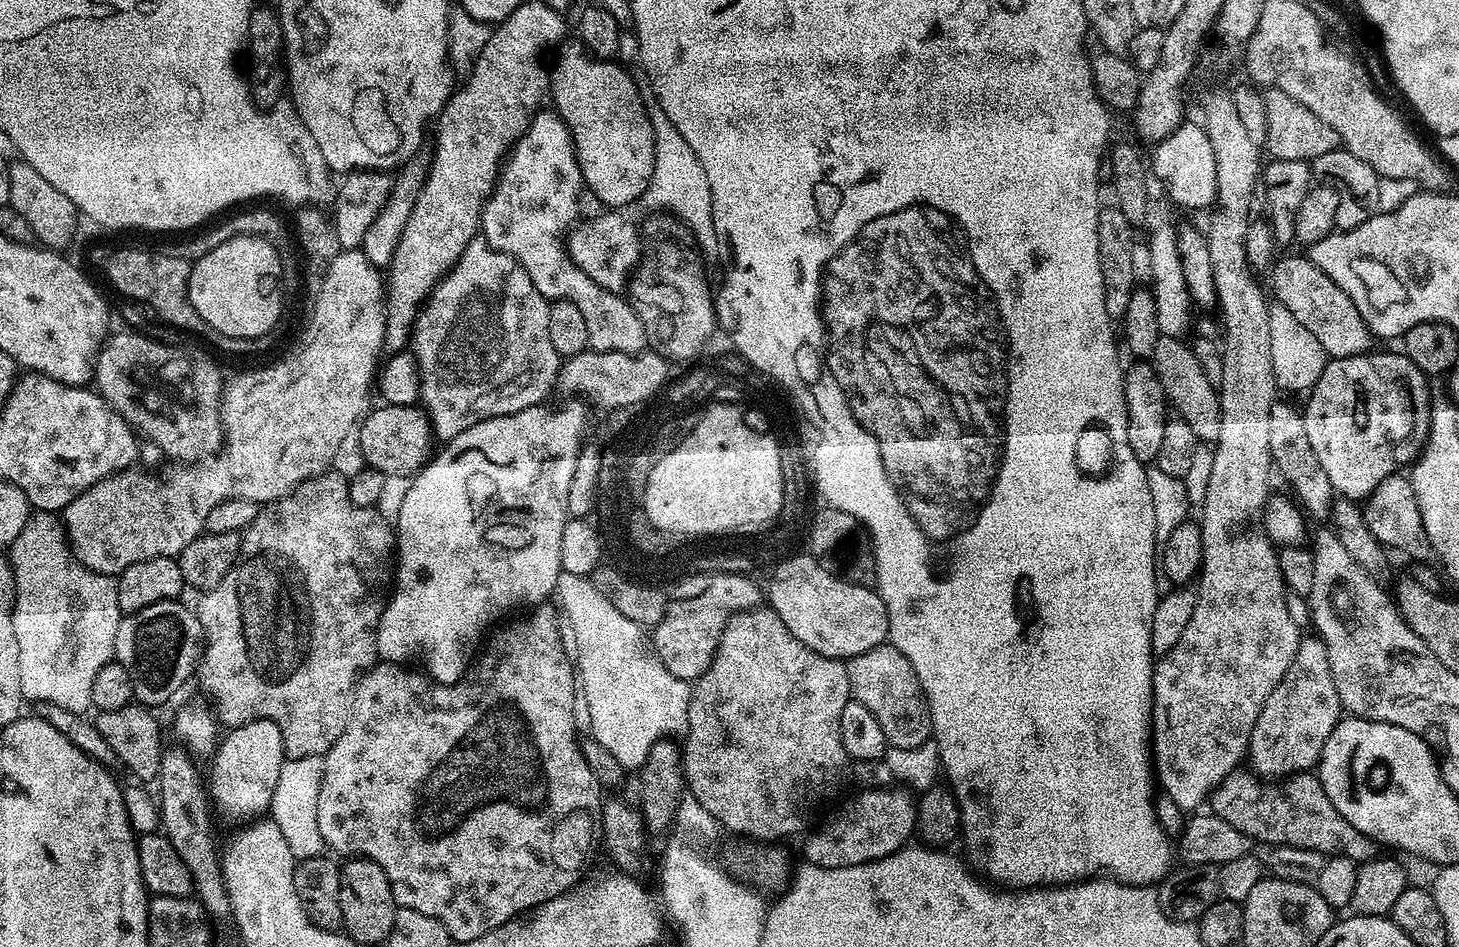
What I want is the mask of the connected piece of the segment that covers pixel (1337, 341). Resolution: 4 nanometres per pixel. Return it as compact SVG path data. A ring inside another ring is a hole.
M1307 255L1284 256L1273 263L1270 269L1272 276L1272 292L1275 303L1286 306L1318 342L1322 342L1322 350L1328 353L1329 357L1337 356L1360 356L1373 347L1374 337L1372 331L1366 326L1362 314L1358 314L1358 308L1338 286L1314 262L1309 260Z

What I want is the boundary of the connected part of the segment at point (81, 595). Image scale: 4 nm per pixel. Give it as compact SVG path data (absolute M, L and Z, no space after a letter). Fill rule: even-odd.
M39 510L33 511L29 515L22 534L18 534L18 538L13 542L10 549L10 563L12 573L16 579L16 608L12 612L12 617L14 618L14 634L18 638L18 670L22 674L22 694L25 701L35 702L36 704L50 702L54 706L62 706L62 710L70 710L81 714L87 713L92 708L94 678L97 676L98 670L102 670L102 666L113 663L116 655L116 635L122 619L117 581L111 576L91 572L86 566L79 564L72 554L63 523L53 513Z

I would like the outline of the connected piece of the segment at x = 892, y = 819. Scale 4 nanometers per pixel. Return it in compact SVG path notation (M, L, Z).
M900 786L865 787L863 791L853 800L846 801L841 808L833 807L833 812L803 837L803 859L807 863L823 868L862 866L894 854L911 841L908 839L914 836L918 828L918 804L913 793Z

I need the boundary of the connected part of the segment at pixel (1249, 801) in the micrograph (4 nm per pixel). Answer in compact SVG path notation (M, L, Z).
M1237 770L1222 778L1219 786L1212 791L1210 797L1211 815L1222 818L1234 826L1234 830L1242 830L1253 842L1260 840L1267 846L1285 844L1286 846L1298 846L1306 850L1318 850L1325 858L1329 856L1345 856L1357 862L1375 860L1378 856L1378 845L1370 839L1362 830L1350 826L1342 814L1330 802L1326 790L1322 786L1319 775L1315 771L1297 772L1283 781L1282 786L1276 782L1262 782L1261 777L1251 770Z

